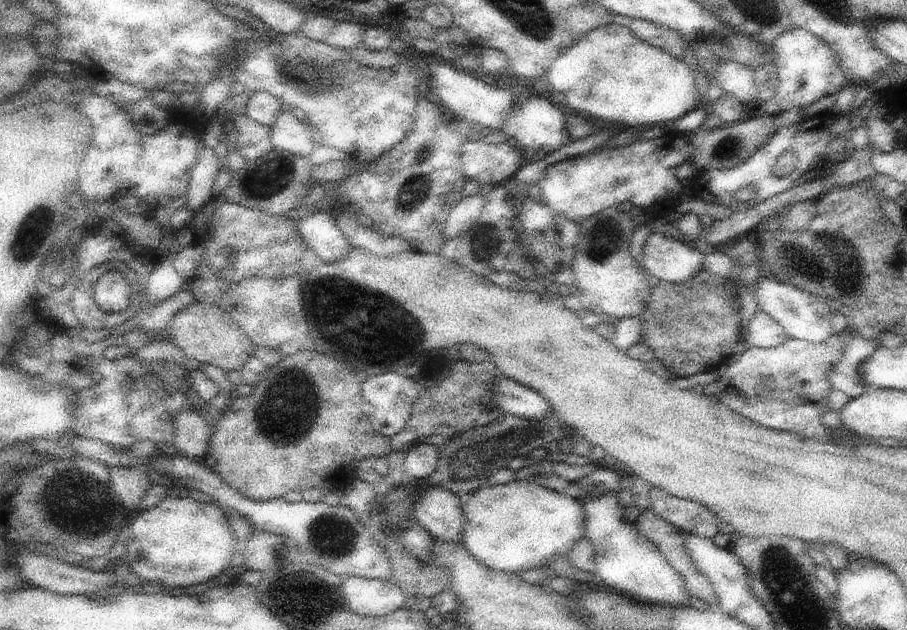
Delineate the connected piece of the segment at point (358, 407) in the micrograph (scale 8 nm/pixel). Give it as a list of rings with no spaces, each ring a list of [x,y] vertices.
[[[312,350],[312,352],[298,352],[294,356],[282,356],[282,358],[278,364],[270,367],[270,370],[266,373],[266,378],[260,380],[254,386],[254,392],[250,396],[240,396],[240,398],[234,398],[233,396],[229,406],[221,413],[210,441],[209,455],[216,461],[213,469],[234,490],[238,490],[240,494],[244,494],[244,496],[248,496],[252,500],[260,500],[260,502],[285,497],[290,491],[301,493],[308,490],[308,488],[318,488],[325,493],[331,493],[334,490],[341,492],[343,487],[346,487],[348,484],[351,485],[352,481],[357,478],[356,470],[362,460],[366,460],[366,458],[380,458],[380,456],[386,456],[391,452],[392,440],[391,438],[380,436],[378,432],[374,432],[374,428],[370,424],[369,412],[364,406],[366,400],[362,396],[362,380],[356,378],[356,372],[350,366],[346,366],[342,362],[336,362],[334,358],[324,356],[322,352],[316,352],[316,350]]]

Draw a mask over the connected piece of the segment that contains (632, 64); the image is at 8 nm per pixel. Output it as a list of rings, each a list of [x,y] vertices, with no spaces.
[[[616,23],[606,24],[606,26],[598,27],[583,36],[576,44],[572,44],[570,48],[566,49],[566,52],[562,52],[560,56],[554,61],[548,76],[546,77],[547,84],[550,85],[553,91],[564,93],[565,104],[570,107],[570,109],[575,109],[577,114],[583,114],[591,118],[594,122],[598,124],[610,124],[612,126],[623,126],[627,128],[652,128],[654,124],[666,123],[669,120],[679,120],[683,118],[688,112],[692,112],[702,106],[703,101],[702,97],[697,90],[695,81],[695,74],[692,72],[692,69],[685,63],[684,60],[678,60],[672,54],[662,50],[662,48],[656,48],[652,44],[640,40],[634,32],[631,31],[630,26],[621,26]]]

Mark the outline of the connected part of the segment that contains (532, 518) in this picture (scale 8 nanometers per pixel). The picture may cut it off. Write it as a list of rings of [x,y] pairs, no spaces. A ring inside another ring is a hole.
[[[514,480],[510,484],[486,484],[462,499],[462,512],[466,526],[462,530],[462,542],[468,552],[488,568],[519,574],[524,570],[538,569],[554,556],[569,555],[574,544],[586,534],[586,514],[580,500],[558,494],[534,480]]]

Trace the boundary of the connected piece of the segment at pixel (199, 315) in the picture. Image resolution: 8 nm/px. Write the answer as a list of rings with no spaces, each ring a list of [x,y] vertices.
[[[197,302],[180,310],[170,324],[170,338],[186,356],[196,358],[201,366],[210,364],[226,371],[240,370],[252,356],[256,356],[257,345],[228,312],[213,304]]]

